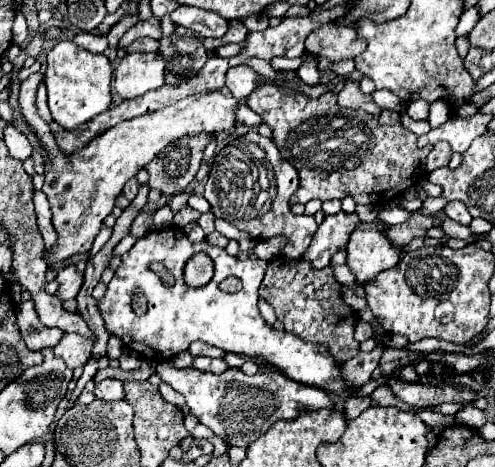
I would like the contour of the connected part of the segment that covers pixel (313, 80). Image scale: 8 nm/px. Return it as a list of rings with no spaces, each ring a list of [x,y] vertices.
[[[313,60],[303,62],[303,66],[297,70],[297,74],[299,74],[299,78],[301,78],[305,84],[309,84],[309,86],[319,84],[319,78],[321,78],[321,74],[319,74],[319,70],[317,70],[317,66],[315,66]]]

